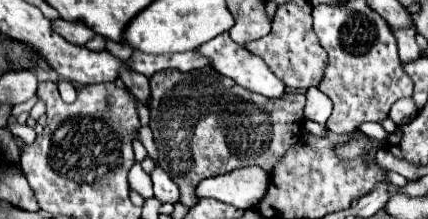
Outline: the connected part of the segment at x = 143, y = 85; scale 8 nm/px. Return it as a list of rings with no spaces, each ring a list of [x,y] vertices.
[[[123,71],[121,73],[121,81],[125,81],[127,89],[133,93],[133,97],[137,101],[141,101],[145,107],[149,107],[151,103],[151,87],[149,87],[149,79],[139,75],[139,73],[133,73],[133,71]]]

